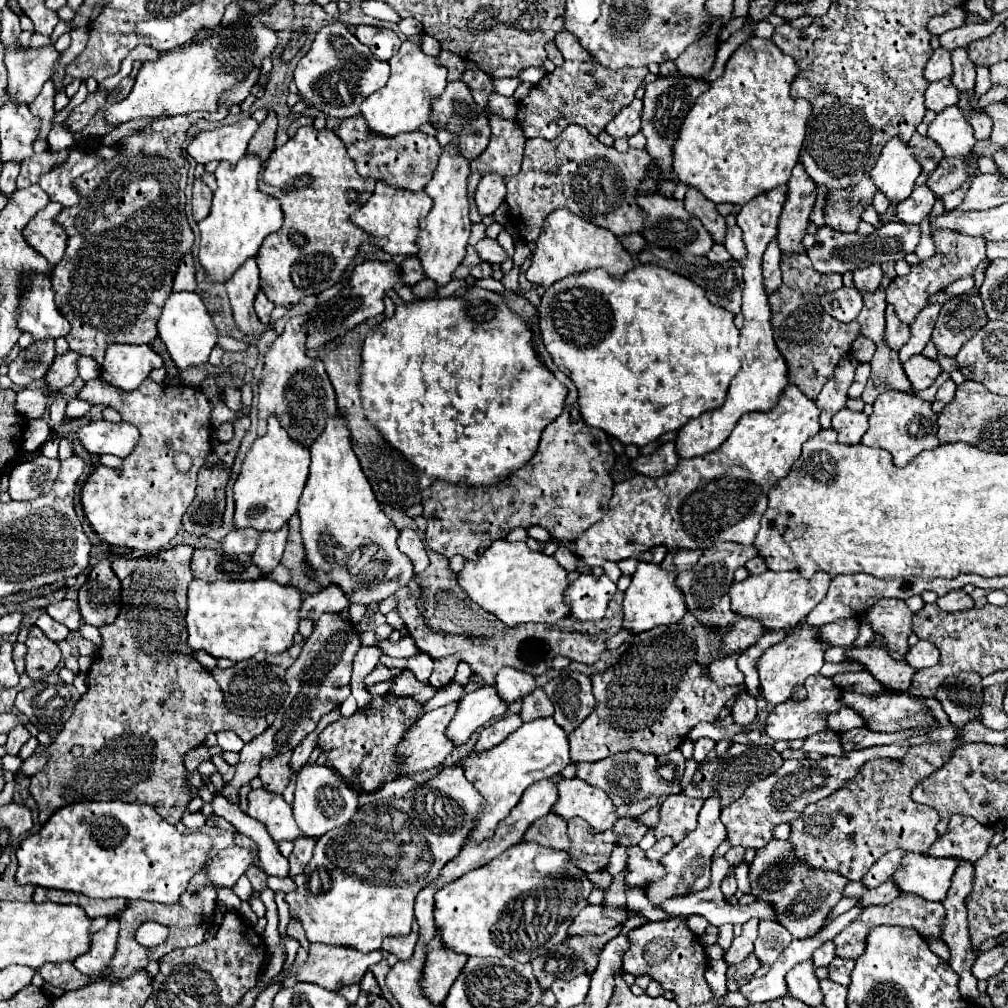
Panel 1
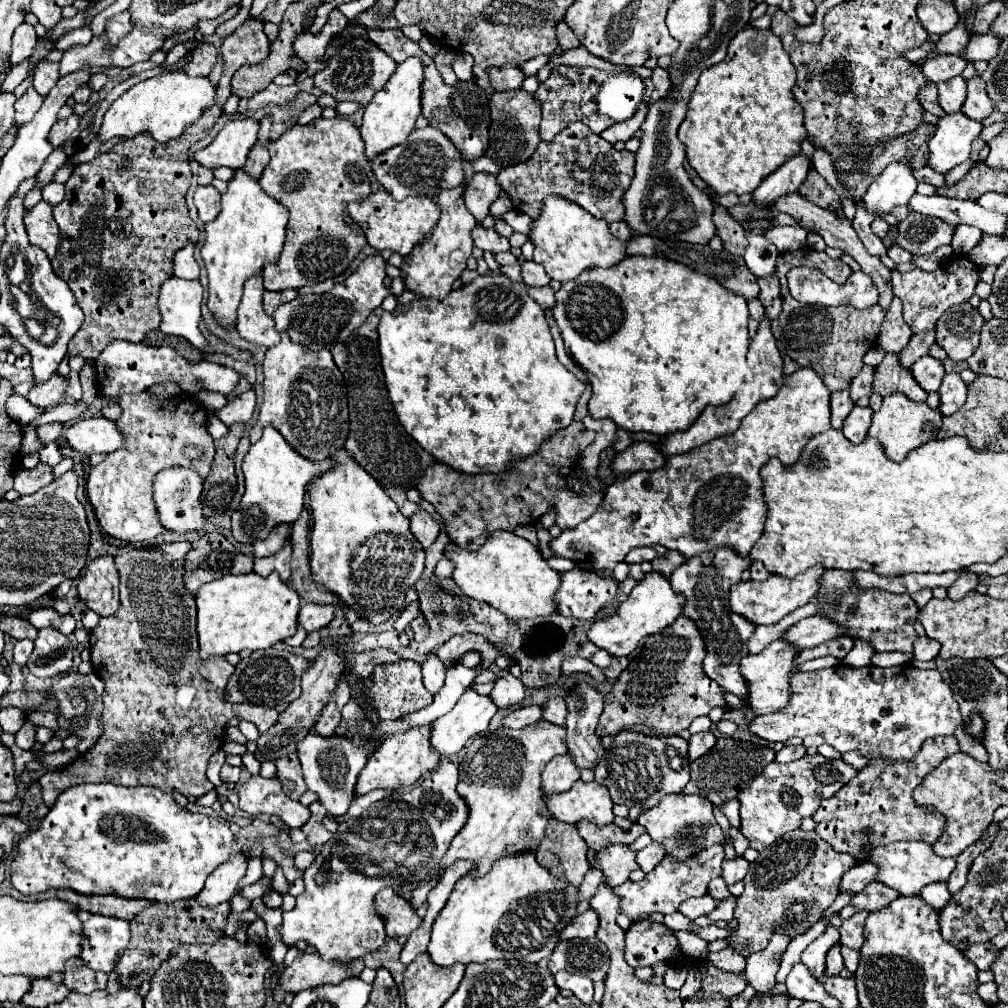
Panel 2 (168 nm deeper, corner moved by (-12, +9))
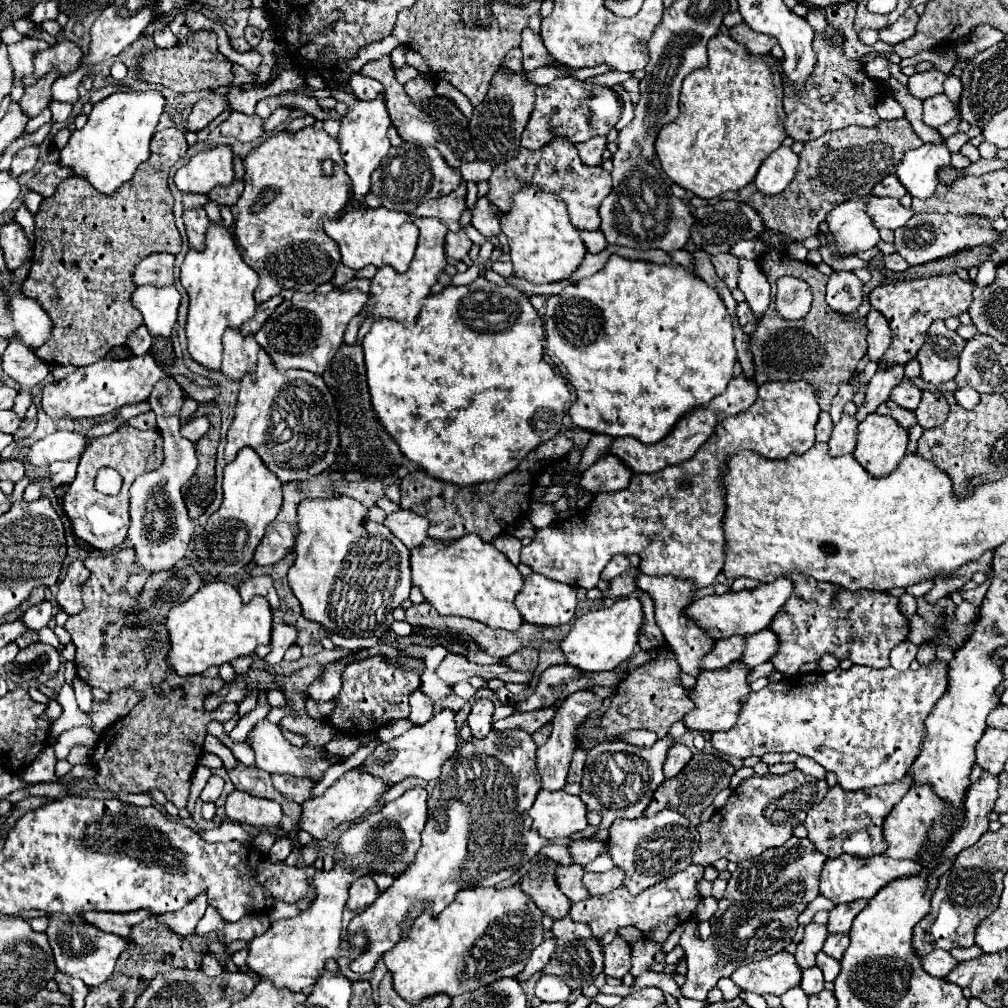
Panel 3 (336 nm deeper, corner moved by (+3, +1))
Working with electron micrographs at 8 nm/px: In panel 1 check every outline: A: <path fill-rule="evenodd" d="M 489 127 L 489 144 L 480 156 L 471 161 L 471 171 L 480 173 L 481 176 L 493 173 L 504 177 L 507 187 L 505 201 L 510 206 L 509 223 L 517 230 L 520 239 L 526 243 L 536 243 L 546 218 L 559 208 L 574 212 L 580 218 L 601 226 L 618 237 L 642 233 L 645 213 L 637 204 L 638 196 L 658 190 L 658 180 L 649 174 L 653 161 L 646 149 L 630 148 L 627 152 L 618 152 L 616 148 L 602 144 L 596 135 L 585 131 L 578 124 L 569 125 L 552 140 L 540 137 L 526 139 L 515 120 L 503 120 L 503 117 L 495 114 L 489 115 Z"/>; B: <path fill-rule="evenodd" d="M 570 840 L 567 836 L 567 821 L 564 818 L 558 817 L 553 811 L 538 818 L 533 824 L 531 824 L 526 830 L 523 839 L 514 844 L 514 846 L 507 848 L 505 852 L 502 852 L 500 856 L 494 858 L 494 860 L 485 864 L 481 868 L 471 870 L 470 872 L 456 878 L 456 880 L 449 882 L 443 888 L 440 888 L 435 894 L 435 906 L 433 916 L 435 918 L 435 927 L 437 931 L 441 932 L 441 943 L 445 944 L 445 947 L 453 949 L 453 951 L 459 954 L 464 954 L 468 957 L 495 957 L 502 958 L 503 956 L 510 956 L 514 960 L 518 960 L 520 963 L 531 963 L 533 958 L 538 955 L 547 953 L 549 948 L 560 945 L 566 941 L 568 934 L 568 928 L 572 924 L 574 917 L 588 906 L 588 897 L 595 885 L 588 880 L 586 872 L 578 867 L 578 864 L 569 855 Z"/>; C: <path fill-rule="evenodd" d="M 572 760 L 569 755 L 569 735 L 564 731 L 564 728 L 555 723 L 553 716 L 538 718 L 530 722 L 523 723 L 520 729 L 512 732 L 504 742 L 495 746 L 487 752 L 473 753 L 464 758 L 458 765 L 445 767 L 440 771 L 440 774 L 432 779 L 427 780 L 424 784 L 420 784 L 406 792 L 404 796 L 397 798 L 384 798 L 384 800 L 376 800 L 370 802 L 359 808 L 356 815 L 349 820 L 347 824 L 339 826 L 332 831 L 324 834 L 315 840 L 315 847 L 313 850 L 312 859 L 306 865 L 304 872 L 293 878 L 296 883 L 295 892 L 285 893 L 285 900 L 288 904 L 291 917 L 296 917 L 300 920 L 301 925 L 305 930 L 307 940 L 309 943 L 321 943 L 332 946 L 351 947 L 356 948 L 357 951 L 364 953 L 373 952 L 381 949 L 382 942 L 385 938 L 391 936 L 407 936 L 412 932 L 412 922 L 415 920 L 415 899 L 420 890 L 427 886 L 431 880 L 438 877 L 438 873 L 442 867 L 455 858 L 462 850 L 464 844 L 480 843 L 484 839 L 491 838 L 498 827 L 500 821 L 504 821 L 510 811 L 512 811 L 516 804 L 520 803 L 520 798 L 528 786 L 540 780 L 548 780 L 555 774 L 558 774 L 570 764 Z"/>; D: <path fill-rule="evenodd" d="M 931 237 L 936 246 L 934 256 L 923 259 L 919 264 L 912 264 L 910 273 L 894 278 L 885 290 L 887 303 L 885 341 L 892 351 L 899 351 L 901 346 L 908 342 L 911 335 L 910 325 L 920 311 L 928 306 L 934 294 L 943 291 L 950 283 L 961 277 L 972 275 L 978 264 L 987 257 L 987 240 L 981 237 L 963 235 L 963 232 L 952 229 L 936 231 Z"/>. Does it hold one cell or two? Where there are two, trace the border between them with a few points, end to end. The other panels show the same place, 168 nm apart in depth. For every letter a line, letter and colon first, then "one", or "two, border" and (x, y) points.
A: two, border (527, 139), (523, 147), (520, 169), (514, 175), (504, 177)
B: two, border (522, 839), (544, 846), (566, 851)
C: two, border (460, 763), (463, 774), (484, 799), (484, 806), (467, 836), (467, 842)
D: two, border (887, 304), (889, 303), (894, 308), (897, 317), (901, 321), (909, 325)

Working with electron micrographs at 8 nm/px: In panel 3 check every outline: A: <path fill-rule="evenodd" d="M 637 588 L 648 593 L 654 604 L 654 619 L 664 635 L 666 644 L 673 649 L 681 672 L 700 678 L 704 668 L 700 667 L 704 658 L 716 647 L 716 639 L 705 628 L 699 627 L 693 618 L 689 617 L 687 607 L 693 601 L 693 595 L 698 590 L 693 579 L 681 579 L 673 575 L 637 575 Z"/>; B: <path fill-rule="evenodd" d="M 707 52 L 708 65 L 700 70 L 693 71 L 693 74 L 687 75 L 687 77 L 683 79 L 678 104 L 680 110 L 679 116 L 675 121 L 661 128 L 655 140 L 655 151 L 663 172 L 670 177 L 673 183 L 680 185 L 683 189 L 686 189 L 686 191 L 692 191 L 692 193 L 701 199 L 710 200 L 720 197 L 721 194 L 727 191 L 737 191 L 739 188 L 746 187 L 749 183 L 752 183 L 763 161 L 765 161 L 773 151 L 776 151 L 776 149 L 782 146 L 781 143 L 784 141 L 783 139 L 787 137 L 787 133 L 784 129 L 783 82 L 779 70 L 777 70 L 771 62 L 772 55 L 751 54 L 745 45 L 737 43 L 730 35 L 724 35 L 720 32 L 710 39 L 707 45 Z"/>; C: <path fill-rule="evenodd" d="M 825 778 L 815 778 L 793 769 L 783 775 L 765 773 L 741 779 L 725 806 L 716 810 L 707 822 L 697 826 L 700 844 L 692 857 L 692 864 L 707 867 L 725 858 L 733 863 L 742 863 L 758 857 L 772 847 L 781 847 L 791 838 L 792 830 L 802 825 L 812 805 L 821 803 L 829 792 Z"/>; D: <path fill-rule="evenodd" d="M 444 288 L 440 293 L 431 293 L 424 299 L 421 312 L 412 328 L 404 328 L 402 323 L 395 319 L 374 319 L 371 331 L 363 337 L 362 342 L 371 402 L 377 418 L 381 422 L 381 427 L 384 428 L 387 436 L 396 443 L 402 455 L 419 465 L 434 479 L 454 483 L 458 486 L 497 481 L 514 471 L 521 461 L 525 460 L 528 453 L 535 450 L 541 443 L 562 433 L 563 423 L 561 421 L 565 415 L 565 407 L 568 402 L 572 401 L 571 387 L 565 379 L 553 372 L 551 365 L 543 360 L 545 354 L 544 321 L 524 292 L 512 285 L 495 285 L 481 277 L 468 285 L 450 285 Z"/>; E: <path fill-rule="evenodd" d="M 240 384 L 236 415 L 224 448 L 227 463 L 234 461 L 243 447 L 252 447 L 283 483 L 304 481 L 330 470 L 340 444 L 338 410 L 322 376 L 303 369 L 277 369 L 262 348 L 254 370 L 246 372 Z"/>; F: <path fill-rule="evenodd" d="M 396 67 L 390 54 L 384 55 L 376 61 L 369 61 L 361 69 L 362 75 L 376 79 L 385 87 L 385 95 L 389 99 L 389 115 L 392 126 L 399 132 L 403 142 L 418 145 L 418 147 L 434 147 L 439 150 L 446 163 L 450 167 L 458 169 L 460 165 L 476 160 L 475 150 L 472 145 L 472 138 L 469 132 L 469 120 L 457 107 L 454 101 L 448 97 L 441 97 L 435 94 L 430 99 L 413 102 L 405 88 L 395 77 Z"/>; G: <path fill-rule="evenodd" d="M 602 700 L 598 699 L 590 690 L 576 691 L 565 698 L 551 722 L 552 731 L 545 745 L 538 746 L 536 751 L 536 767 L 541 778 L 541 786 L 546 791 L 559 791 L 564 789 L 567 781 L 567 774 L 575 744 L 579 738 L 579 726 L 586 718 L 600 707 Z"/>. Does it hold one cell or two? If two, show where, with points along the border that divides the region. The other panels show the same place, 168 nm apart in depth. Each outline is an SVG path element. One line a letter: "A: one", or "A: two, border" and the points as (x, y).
A: one
B: one
C: one
D: one
E: one
F: one
G: one

